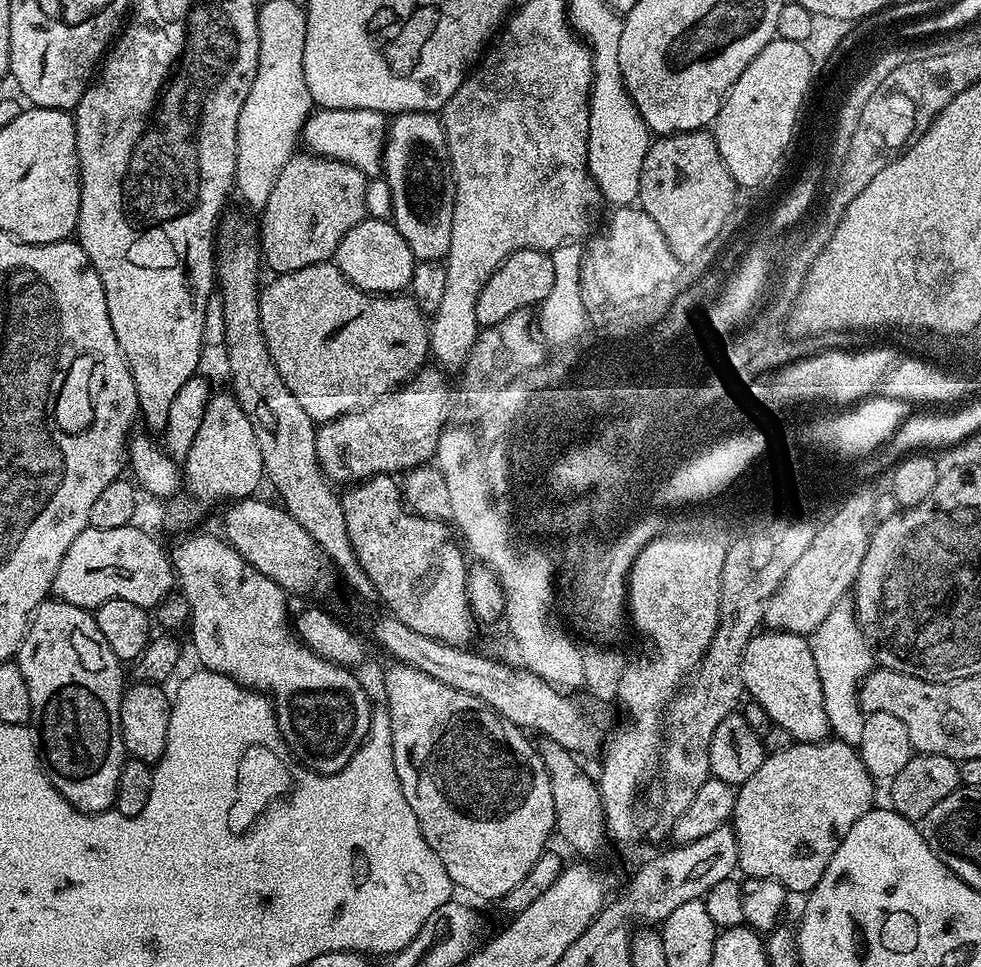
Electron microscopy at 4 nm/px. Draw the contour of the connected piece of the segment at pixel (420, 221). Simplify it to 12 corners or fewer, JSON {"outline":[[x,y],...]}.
{"outline":[[393,115],[382,176],[417,261],[450,250],[456,193],[443,119]]}

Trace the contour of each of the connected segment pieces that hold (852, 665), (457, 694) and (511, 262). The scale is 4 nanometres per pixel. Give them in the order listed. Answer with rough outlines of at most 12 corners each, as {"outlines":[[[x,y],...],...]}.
{"outlines":[[[845,598],[810,634],[830,732],[862,742],[874,649]],[[410,664],[392,757],[457,889],[499,901],[556,827],[537,745]],[[518,250],[482,286],[481,328],[539,306],[553,286],[551,255]]]}

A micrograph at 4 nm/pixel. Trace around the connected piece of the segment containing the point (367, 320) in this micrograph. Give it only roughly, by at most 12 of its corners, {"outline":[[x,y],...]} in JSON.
{"outline":[[335,262],[266,284],[268,349],[313,422],[430,356],[411,295]]}

